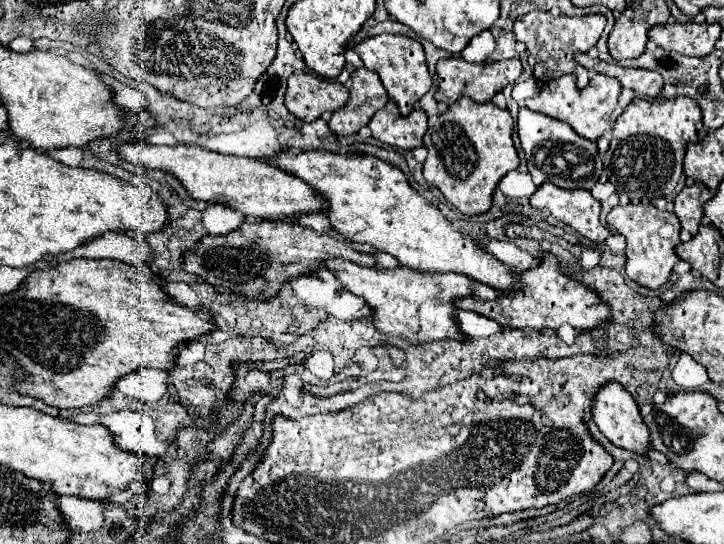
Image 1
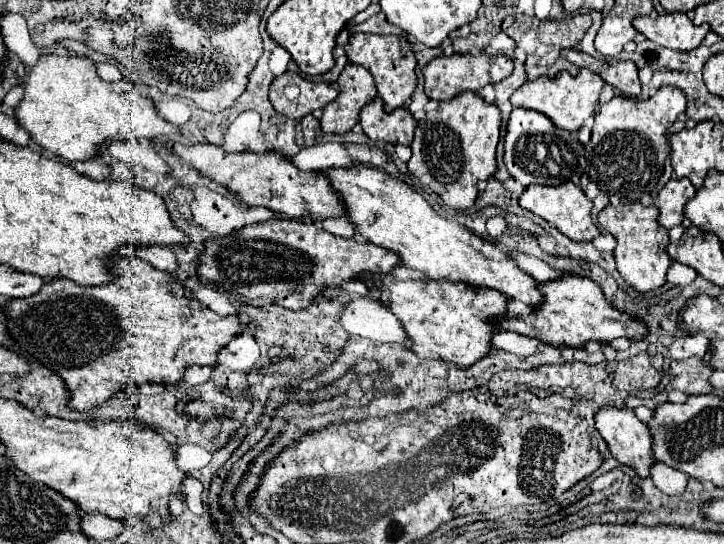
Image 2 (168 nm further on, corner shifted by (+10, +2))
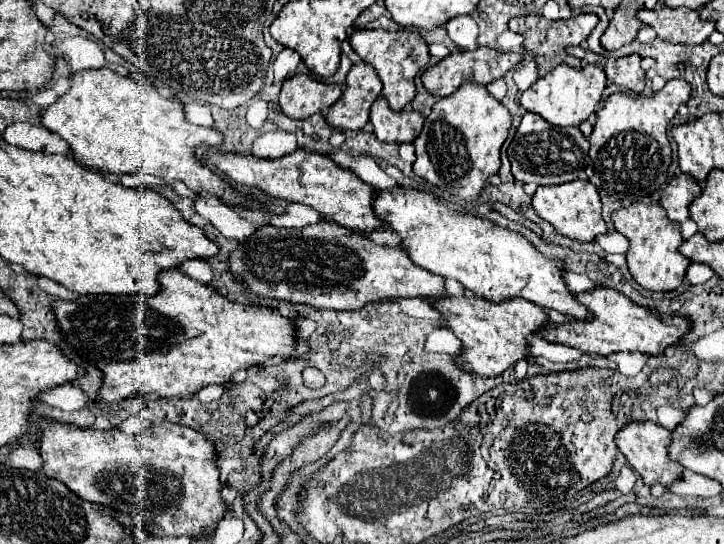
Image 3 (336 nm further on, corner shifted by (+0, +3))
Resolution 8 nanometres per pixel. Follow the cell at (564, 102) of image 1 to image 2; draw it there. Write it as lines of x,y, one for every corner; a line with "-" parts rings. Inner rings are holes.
580,68
576,76
570,76
568,72
558,72
554,78
542,76
538,80
528,80
510,96
510,102
512,106
542,112
554,122
554,126
568,130
568,132
576,132
582,126
582,122
594,114
594,106
598,102
602,86
604,82
598,74
594,74
588,68

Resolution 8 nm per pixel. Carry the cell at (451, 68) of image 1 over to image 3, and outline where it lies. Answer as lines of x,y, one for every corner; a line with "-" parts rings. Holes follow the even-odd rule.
478,47
474,51
458,51
458,53
450,53
448,57
444,57
434,67
426,69
422,73
422,83
428,89
428,93
432,93
436,99
442,99
442,97
454,93
464,83
488,85
488,83
492,83
496,79
502,79
520,61
522,61
522,57
516,55
516,53
502,53
502,51
488,49
488,47

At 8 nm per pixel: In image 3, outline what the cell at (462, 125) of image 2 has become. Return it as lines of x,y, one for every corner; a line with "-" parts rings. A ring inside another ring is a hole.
466,83
452,95
436,101
424,121
422,133
414,139
414,173
428,183
464,199
476,201
490,175
500,169
500,147
510,131
510,113
486,87

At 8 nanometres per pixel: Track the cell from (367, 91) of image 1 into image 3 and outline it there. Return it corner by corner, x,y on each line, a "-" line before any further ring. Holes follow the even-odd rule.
356,63
346,75
344,95
330,107
326,121
334,129
362,129
370,117
370,105
380,97
382,81
368,63

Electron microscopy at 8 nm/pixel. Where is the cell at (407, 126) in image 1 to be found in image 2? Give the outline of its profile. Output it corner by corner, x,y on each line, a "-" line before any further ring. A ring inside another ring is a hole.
374,98
366,104
360,112
360,126
370,140
384,140
390,144
410,144
416,128
414,116
404,110
396,108
394,112
386,114
382,108
382,98

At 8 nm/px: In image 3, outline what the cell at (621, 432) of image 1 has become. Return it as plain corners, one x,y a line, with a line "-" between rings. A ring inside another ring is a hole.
630,421
616,433
616,445
628,459
628,463
642,475
646,485
662,483
668,487
674,479
680,477
682,465
672,463
668,459
668,445
670,445
670,431
652,423
652,421

